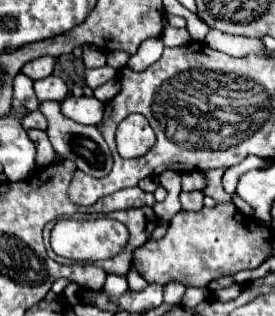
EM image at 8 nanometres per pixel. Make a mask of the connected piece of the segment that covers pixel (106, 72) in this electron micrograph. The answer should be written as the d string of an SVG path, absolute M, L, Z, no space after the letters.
M108 65L100 67L100 69L86 69L84 71L84 81L90 89L96 89L96 87L104 85L106 81L110 81L114 75L116 75L116 69L108 67Z

